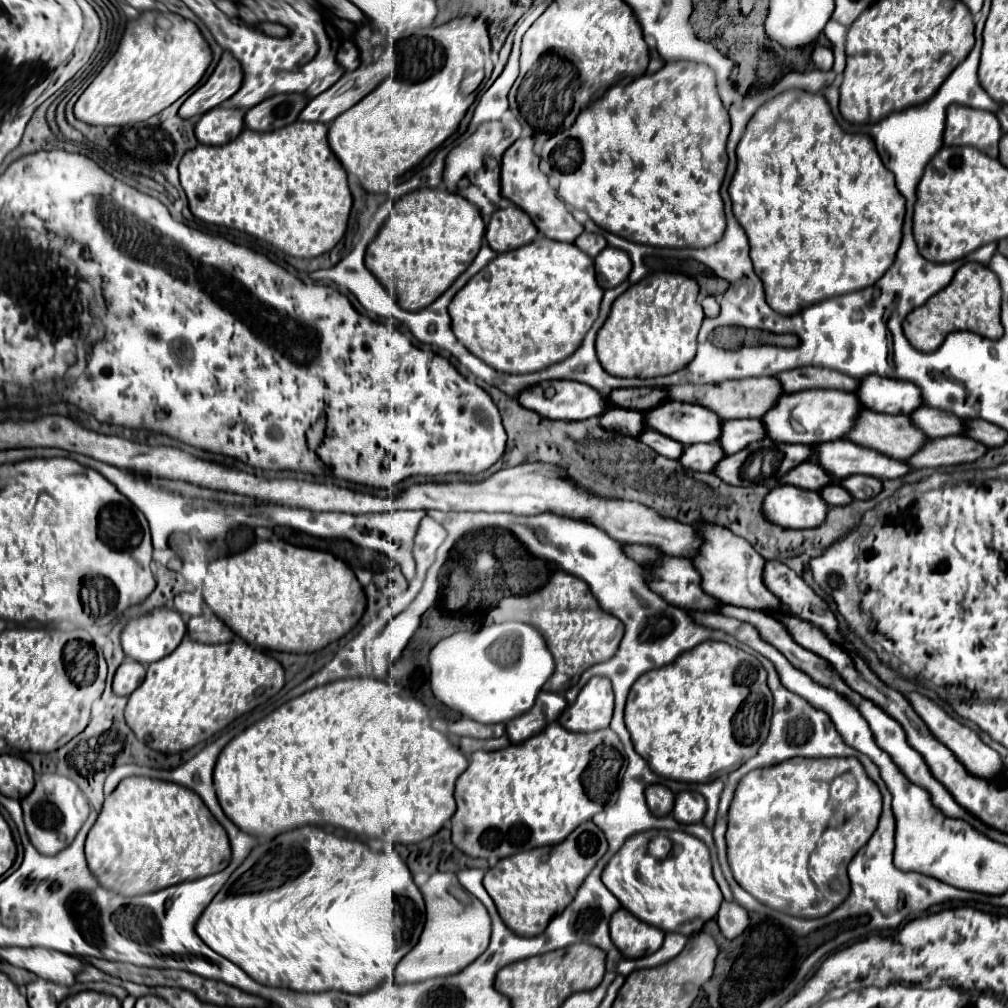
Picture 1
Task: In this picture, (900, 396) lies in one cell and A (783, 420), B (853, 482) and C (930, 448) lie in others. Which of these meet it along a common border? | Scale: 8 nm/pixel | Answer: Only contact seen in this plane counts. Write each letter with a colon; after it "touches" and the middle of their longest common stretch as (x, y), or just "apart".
A: touches (858, 400)
B: apart
C: apart

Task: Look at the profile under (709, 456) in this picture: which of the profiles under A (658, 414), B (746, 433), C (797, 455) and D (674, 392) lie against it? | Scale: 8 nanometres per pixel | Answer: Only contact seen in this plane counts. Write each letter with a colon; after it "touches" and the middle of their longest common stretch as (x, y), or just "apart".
A: touches (700, 441)
B: touches (719, 448)
C: touches (715, 462)
D: apart

